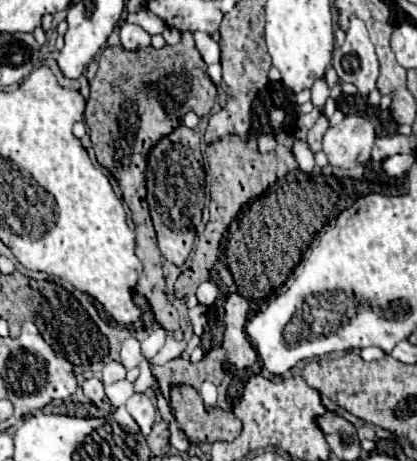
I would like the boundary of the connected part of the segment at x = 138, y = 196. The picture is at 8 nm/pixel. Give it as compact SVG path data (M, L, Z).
M183 42L177 46L165 46L161 50L149 46L137 52L125 50L121 46L105 48L99 58L99 70L91 80L91 96L85 108L85 124L89 122L89 134L97 160L121 186L123 200L131 208L131 216L137 226L135 254L143 262L143 273L135 286L135 292L147 298L155 314L155 322L167 332L179 330L179 316L165 296L165 278L161 270L163 256L157 248L157 238L145 200L145 166L147 152L183 122L185 112L205 116L213 106L217 88L205 72L207 66L197 66L193 62L195 56L197 52L189 52Z

